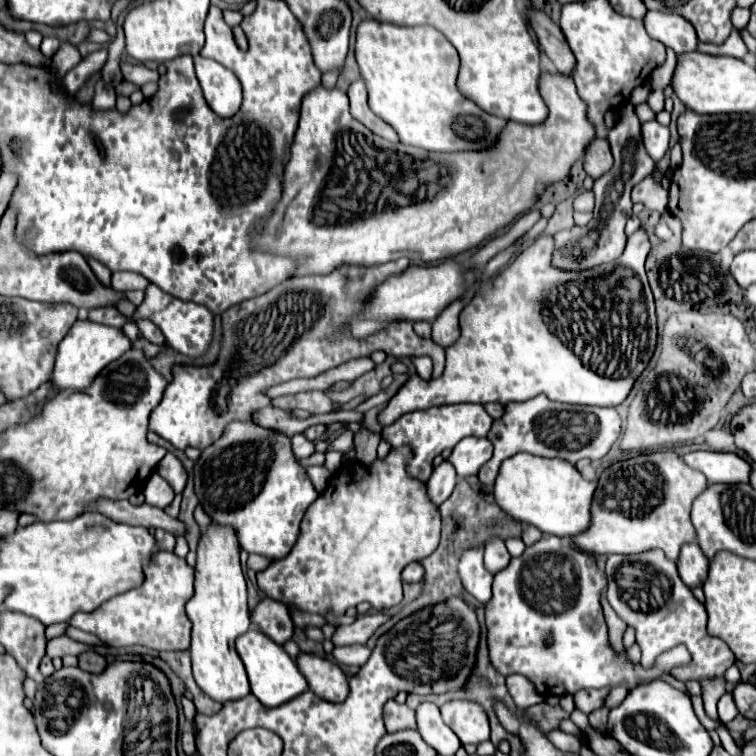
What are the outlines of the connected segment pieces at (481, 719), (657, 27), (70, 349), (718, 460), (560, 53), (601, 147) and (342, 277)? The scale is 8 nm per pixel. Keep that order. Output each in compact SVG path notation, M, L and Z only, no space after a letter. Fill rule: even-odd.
M451 700L441 706L445 724L459 736L461 744L481 744L491 738L489 718L485 710L471 700Z
M647 12L643 22L649 36L671 48L677 56L683 52L693 52L697 48L697 34L693 32L693 24L689 24L679 14Z
M75 322L69 334L59 342L57 352L55 352L55 368L51 374L51 392L47 400L51 400L55 394L61 390L87 390L93 380L99 376L99 372L113 360L117 360L125 350L131 348L131 342L121 334L117 328L101 328L101 324L89 324L85 322Z
M689 452L683 462L705 474L709 484L749 482L751 466L731 452Z
M529 10L529 18L531 18L531 26L539 38L539 44L543 46L543 50L551 58L551 62L557 66L557 70L563 76L573 76L575 56L573 56L571 48L567 46L567 40L563 36L561 28L555 26L553 20L543 12Z
M606 139L598 140L598 142L597 142L598 148L597 149L594 147L591 148L591 145L595 145L595 144L596 144L596 141L594 140L590 144L590 146L588 146L588 159L589 160L587 160L587 152L585 152L585 156L583 159L583 168L584 168L585 172L587 172L587 174L589 174L589 176L591 176L591 178L599 178L599 176L603 176L603 174L607 174L607 172L609 172L609 170L611 170L611 168L613 168L613 162L614 162L609 143Z
M399 258L387 264L375 264L375 266L351 266L341 264L329 274L311 274L311 276L295 276L289 278L285 284L255 296L253 300L245 300L221 314L223 322L223 348L221 358L215 366L209 368L173 368L173 382L165 388L163 400L159 406L151 412L149 418L149 430L159 434L161 438L169 440L177 450L185 448L199 448L205 450L217 436L221 436L223 428L231 420L249 420L249 414L253 410L259 410L263 406L269 406L271 400L263 396L265 388L271 388L275 384L293 380L293 378L315 378L331 368L337 368L349 360L355 358L369 358L373 352L381 350L387 356L395 358L411 358L411 356L431 356L435 362L435 376L441 376L445 366L445 352L439 348L433 340L419 338L413 332L411 324L397 324L397 328L389 328L389 332L379 332L377 336L369 336L369 340L341 340L341 344L325 344L325 332L329 332L329 324L333 320L339 320L345 316L345 312L353 312L365 296L373 290L375 284L385 280L391 274L403 272L409 266L407 258Z

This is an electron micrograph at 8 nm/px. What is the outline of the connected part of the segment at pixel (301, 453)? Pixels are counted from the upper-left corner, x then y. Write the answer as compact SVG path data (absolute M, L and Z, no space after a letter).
M303 434L291 437L291 443L293 452L298 458L307 458L316 452L315 445L309 442Z

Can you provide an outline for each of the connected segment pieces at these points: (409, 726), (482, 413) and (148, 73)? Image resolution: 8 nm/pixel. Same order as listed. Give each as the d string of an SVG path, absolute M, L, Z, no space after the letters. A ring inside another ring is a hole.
M391 700L385 704L385 726L387 732L401 732L401 730L417 730L415 712L407 704L397 704Z
M445 404L445 406L433 406L427 410L417 410L403 414L397 422L393 422L389 428L381 432L383 440L391 448L409 446L413 452L413 460L407 466L407 472L411 478L427 482L433 472L433 458L439 456L445 448L453 448L459 440L467 436L485 438L489 434L489 428L493 424L493 418L487 414L487 410L481 404Z
M121 64L121 72L123 72L123 80L137 84L139 88L147 82L157 82L160 75L157 70L149 70L145 66L131 66L131 64Z

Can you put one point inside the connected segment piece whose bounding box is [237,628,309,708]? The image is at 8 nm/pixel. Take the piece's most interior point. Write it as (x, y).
(275, 677)

